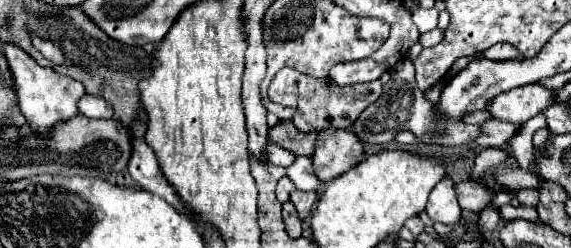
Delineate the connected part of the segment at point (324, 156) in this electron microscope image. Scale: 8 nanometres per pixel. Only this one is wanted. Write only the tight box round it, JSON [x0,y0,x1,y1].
[311,130,363,182]

